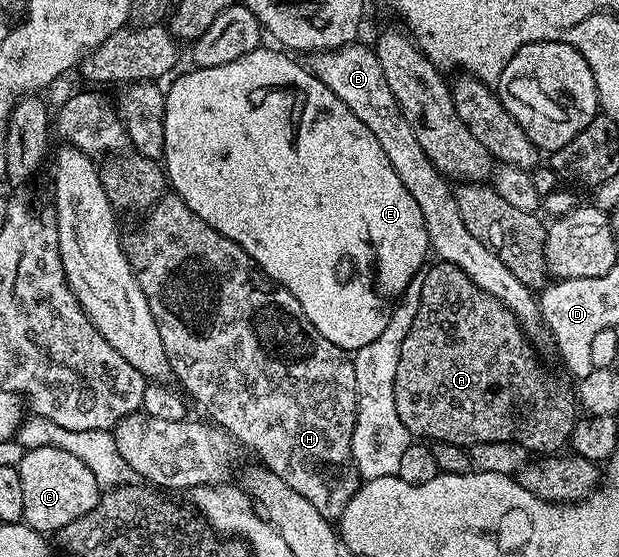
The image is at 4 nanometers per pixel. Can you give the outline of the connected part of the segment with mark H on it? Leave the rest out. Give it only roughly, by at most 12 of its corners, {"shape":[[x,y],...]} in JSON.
{"shape":[[176,194],[124,235],[172,377],[340,519],[353,358]]}

